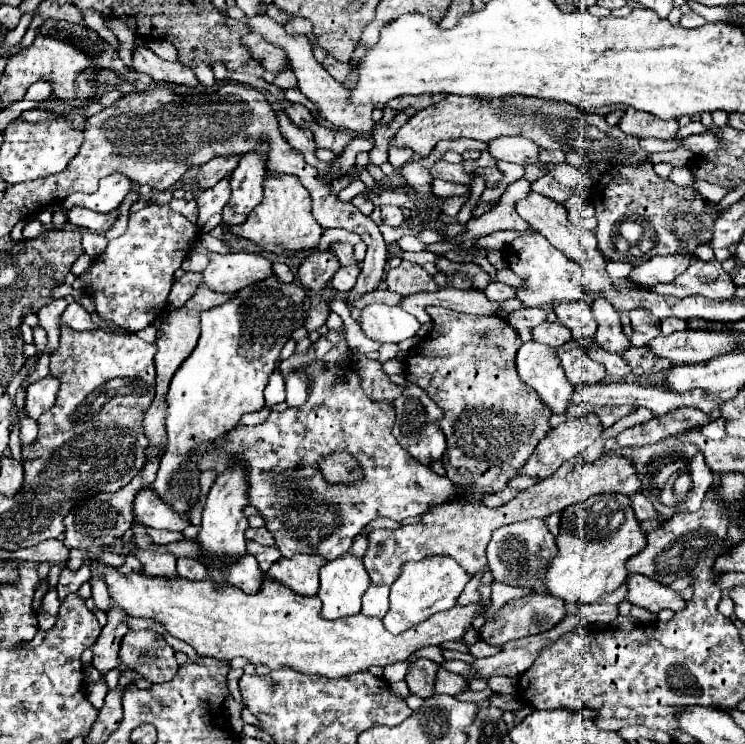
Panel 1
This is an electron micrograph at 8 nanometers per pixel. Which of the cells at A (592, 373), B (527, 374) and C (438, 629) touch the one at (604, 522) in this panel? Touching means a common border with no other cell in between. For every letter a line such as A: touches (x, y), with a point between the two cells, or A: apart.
A: apart
B: apart
C: apart

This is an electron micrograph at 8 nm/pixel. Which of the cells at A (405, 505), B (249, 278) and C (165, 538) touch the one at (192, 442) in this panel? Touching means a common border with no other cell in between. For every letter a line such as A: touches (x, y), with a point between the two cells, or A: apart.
A: touches (199, 452)
B: touches (254, 283)
C: apart

